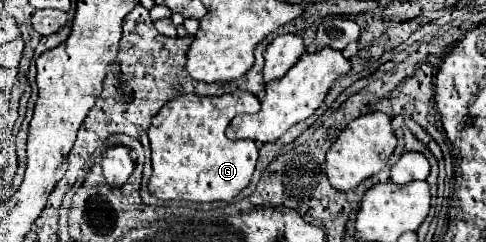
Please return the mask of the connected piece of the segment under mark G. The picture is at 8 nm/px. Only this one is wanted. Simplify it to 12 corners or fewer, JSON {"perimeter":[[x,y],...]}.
{"perimeter":[[248,91],[180,95],[152,117],[156,199],[232,201],[258,161],[222,137]]}

